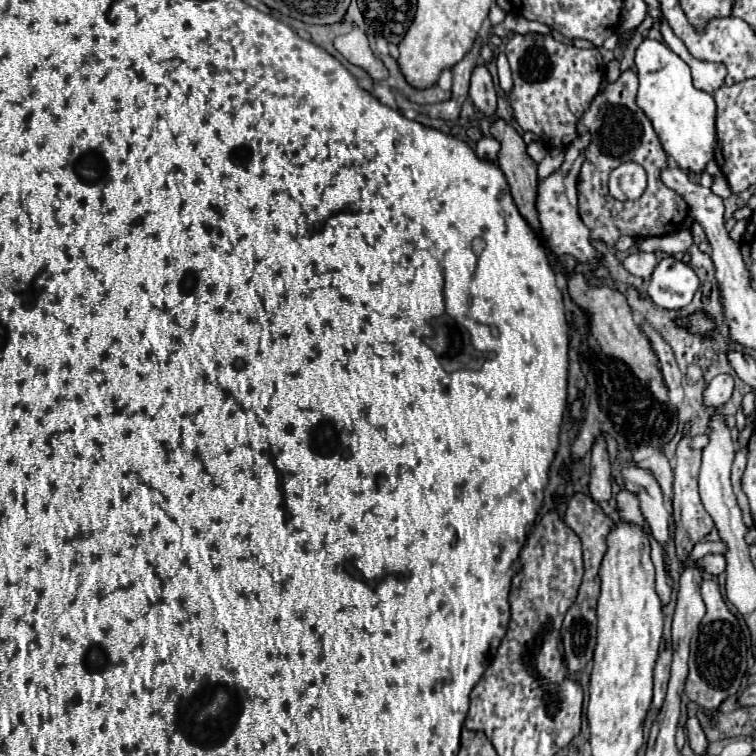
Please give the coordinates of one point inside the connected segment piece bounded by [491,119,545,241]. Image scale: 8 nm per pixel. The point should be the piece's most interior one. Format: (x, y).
(521, 173)

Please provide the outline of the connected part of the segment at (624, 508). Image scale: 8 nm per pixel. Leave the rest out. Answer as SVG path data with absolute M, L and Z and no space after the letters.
M621 491L617 495L617 513L623 521L633 521L633 523L639 523L645 531L647 531L647 523L639 511L639 501L635 499L635 495L631 495L629 491Z

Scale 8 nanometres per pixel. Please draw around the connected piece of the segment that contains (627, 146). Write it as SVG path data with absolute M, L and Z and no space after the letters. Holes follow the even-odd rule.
M629 69L621 73L621 77L615 83L609 83L605 91L597 93L589 111L579 121L579 131L577 131L583 133L587 129L593 133L591 147L587 147L587 159L581 167L581 181L577 185L579 215L591 231L591 239L603 241L609 247L615 245L619 235L655 237L655 235L667 235L679 231L689 211L683 199L675 191L665 187L663 181L659 179L659 171L667 167L665 151L659 143L657 133L653 131L651 121L635 103L637 87L639 87L639 79L635 71ZM625 161L635 161L647 171L647 189L637 201L617 201L609 195L607 189L609 173L615 167L619 167L619 163Z

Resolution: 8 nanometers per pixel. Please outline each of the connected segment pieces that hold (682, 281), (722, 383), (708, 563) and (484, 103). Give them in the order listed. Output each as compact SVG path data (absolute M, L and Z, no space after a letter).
M665 257L655 267L647 293L657 307L677 311L691 303L697 289L699 289L699 279L695 271L683 261Z
M717 375L705 389L703 393L703 405L721 409L733 393L733 377L731 375Z
M705 555L705 557L699 561L699 565L703 565L703 569L705 569L709 575L713 575L713 577L725 573L725 567L727 567L723 555Z
M477 65L473 69L469 97L471 97L473 105L475 105L475 109L481 111L485 117L495 115L495 111L497 111L497 97L495 97L491 75L485 69L485 65Z

